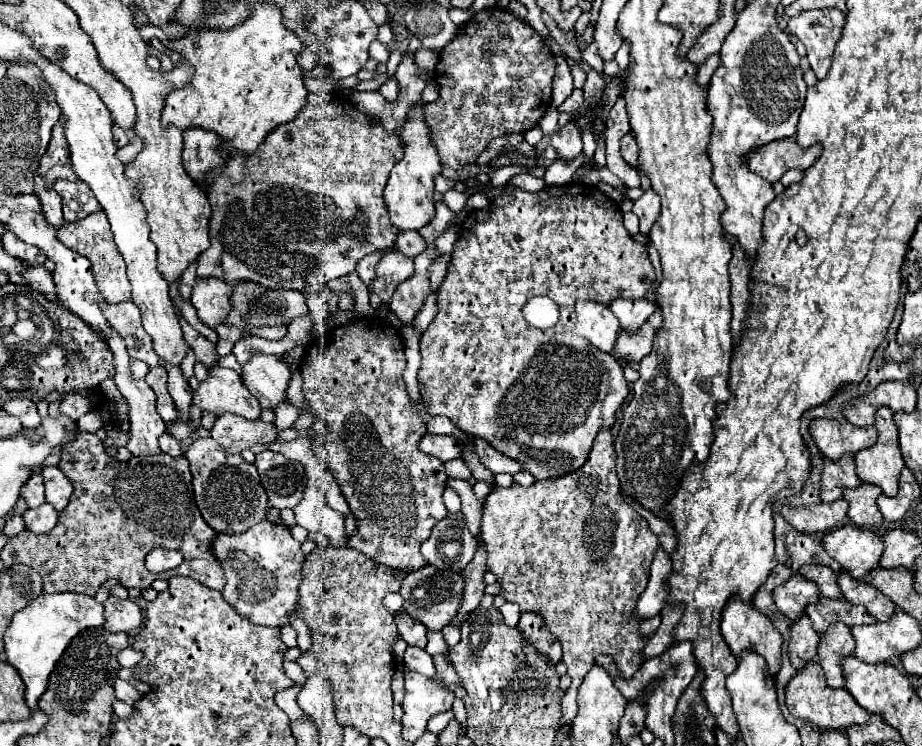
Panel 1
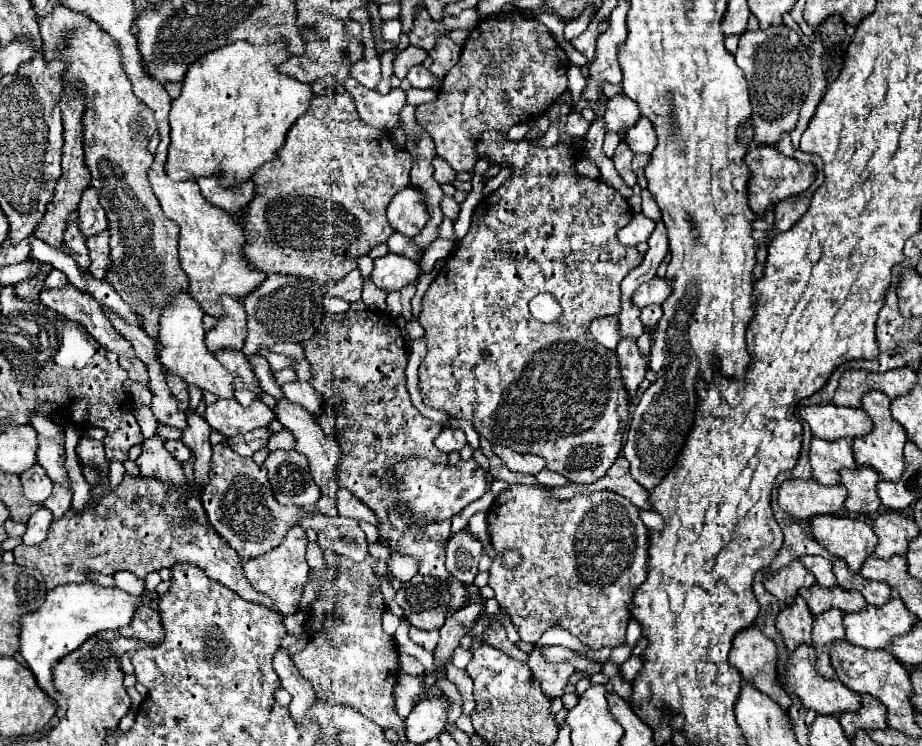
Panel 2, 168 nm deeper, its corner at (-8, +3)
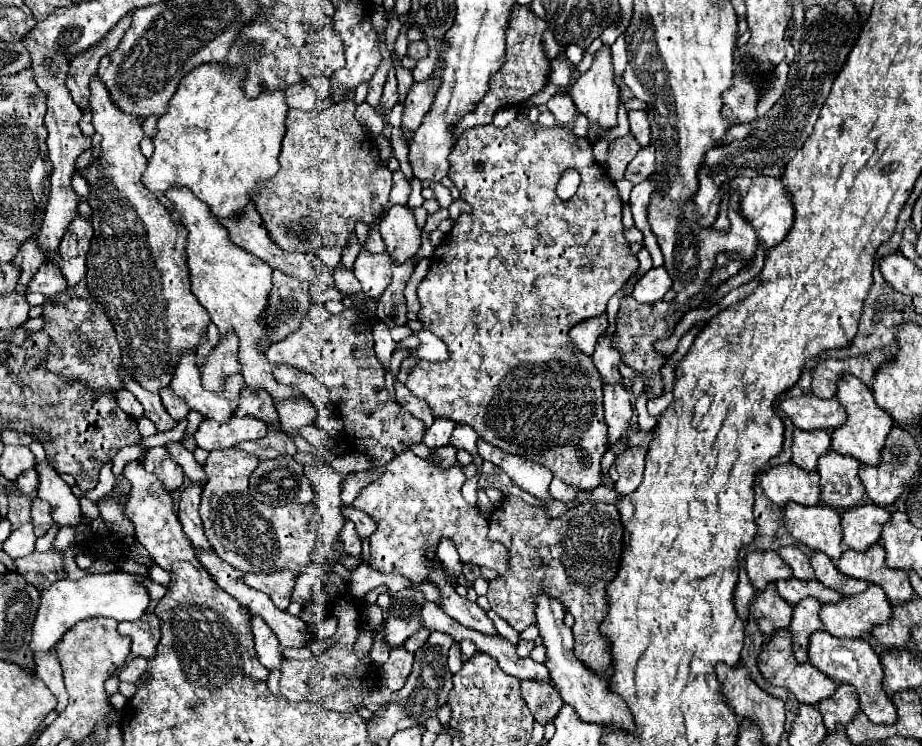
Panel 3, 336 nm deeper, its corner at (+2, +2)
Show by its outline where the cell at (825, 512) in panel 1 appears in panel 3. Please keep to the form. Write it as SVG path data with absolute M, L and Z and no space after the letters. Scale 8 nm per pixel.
M783 463L767 469L761 475L761 487L765 495L779 507L789 501L799 505L819 503L819 475L817 471L803 471L795 463Z

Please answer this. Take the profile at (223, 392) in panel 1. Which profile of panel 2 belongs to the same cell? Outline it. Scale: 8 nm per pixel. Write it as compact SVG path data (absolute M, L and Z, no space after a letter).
M217 398L217 402L209 404L205 408L205 420L211 428L219 430L225 438L249 432L253 428L269 426L269 422L275 416L271 414L271 408L263 404L261 400L253 400L251 406L241 406L235 398Z

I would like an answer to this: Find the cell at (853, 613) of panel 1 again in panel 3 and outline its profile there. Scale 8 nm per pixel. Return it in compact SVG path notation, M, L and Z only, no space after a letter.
M795 577L793 579L779 579L779 581L775 581L775 585L777 585L779 595L791 605L799 603L805 597L815 597L821 603L837 603L839 601L839 593L835 589L829 589L815 579L813 581L801 581Z

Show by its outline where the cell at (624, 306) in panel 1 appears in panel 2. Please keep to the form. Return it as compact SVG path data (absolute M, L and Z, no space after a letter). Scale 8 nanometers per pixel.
M653 278L651 282L641 284L633 294L633 304L645 308L649 304L663 304L671 294L671 286L663 278Z

